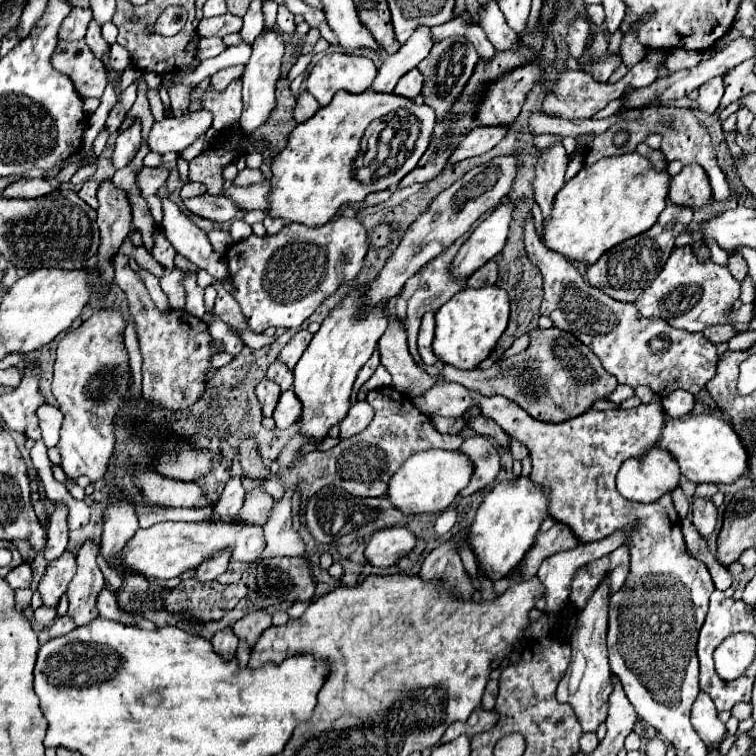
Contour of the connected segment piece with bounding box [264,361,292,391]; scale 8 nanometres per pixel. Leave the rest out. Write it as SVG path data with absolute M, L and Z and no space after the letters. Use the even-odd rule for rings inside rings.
M274 361L274 363L268 367L264 377L266 377L266 379L272 379L274 383L278 383L282 391L286 389L286 387L284 387L286 383L288 383L288 387L292 385L292 373L290 373L290 371L286 369L286 365L280 363L280 361ZM284 381L286 381L286 383L284 383Z

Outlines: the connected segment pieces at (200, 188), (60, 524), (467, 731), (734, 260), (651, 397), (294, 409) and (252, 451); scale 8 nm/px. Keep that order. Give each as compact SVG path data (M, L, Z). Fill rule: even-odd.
M188 181L184 187L182 187L182 199L186 199L186 197L198 197L198 195L204 195L206 191L204 191L204 183L192 183L192 181Z
M56 503L56 505L58 505L56 513L48 519L48 543L44 549L46 563L56 561L66 551L66 545L68 545L68 527L66 527L68 511L62 503Z
M480 705L480 707L476 707L476 709L472 711L472 715L470 715L464 723L462 723L462 721L452 723L452 725L444 731L440 743L454 741L454 739L460 737L460 735L468 735L468 737L472 739L472 735L484 733L484 731L490 731L490 727L496 727L496 719L500 719L500 715L496 715L496 709L486 711L486 709Z
M736 251L734 255L730 255L730 257L728 257L726 267L730 269L732 277L736 277L738 281L744 281L744 277L746 277L746 273L748 273L748 267L746 267L746 261L744 261L742 253L738 253L738 251Z
M646 385L636 387L636 397L640 397L642 403L660 403L662 401L662 397L656 391L652 391L650 387L646 387Z
M288 389L280 395L280 401L278 401L272 417L276 421L276 427L280 427L280 429L288 429L290 425L298 423L298 419L300 419L300 399L296 399L296 393L292 389Z
M244 439L240 443L240 463L244 467L244 477L252 477L252 479L268 477L268 471L264 471L262 459L256 451L254 439Z

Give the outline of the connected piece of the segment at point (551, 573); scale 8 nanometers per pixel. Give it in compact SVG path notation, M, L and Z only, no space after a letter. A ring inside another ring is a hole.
M634 528L616 531L608 539L584 543L582 547L548 557L538 569L540 581L546 587L546 609L562 611L570 601L568 593L570 593L570 583L574 573L586 563L612 553L616 547L622 547L632 530Z

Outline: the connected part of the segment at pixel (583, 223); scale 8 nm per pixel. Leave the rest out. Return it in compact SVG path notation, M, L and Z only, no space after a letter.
M636 151L614 155L614 157L604 157L604 159L596 161L594 165L582 167L578 171L578 175L574 179L570 179L556 195L550 221L544 223L544 245L552 251L568 255L570 261L578 259L586 265L594 263L604 251L612 249L614 245L618 245L630 237L636 237L636 235L648 231L656 223L658 215L666 207L670 179L672 177L668 175L668 169L656 171L652 167L650 159L638 155Z

